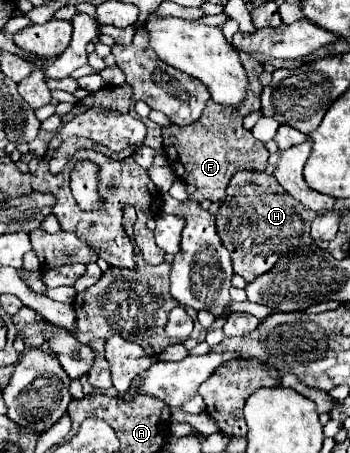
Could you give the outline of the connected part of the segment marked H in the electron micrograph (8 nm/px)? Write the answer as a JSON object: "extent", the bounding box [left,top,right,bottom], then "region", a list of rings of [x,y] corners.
{"extent":[216,171,316,283],"region":[[[238,171],[226,193],[226,201],[216,215],[216,231],[220,233],[222,245],[230,251],[234,273],[242,275],[248,283],[272,269],[288,251],[312,243],[310,223],[316,213],[286,193],[274,177],[258,171]]]}

